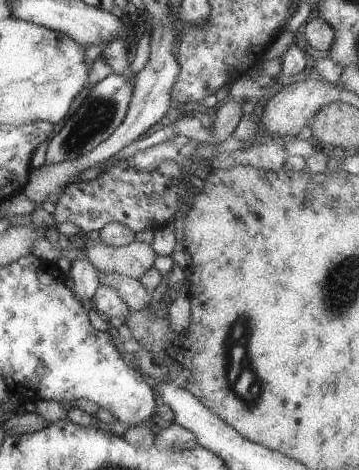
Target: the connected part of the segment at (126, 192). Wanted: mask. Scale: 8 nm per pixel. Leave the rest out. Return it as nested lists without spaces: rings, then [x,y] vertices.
[[[128,159],[117,160],[108,164],[107,170],[101,172],[95,179],[71,183],[60,193],[56,203],[50,210],[55,223],[71,221],[80,227],[84,236],[94,239],[94,235],[109,222],[126,225],[135,233],[149,229],[149,219],[157,221],[161,227],[161,209],[167,207],[165,197],[157,197],[161,193],[157,170],[144,172],[128,164]]]

